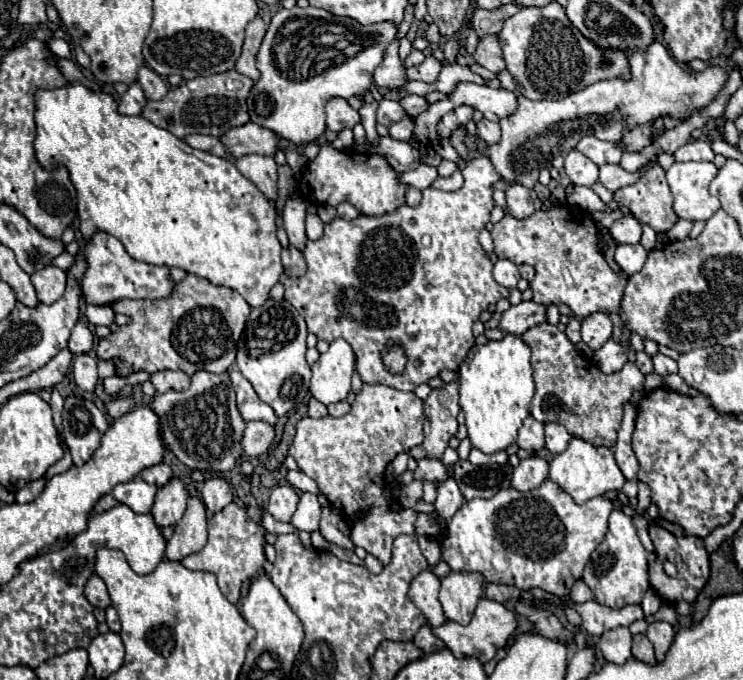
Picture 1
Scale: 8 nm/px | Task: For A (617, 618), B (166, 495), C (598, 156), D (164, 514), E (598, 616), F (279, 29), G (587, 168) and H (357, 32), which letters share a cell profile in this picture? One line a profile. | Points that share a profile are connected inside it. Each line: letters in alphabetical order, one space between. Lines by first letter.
A E
B D
C
F H
G

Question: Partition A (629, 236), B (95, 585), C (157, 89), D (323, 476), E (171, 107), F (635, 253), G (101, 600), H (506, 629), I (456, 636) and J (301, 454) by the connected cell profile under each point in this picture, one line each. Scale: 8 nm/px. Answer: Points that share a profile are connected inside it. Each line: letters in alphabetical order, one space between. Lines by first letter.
A
B G
C
D J
E
F
H I

